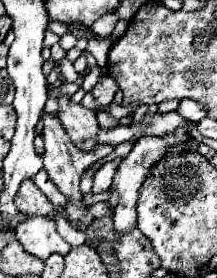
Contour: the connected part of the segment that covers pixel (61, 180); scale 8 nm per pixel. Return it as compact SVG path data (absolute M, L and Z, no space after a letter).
M42 113L42 119L44 119L44 129L42 129L42 137L44 137L44 147L46 147L46 153L44 153L44 169L48 171L50 179L54 181L54 185L58 187L58 191L68 199L68 203L64 205L64 211L68 215L70 221L78 221L82 223L86 229L94 223L94 217L90 217L88 213L88 205L84 203L84 195L80 193L80 177L82 173L98 159L102 159L109 155L115 148L110 145L99 145L94 153L82 153L80 149L76 149L70 141L70 137L66 135L66 131L62 129L60 121L54 119L54 115L46 115Z

